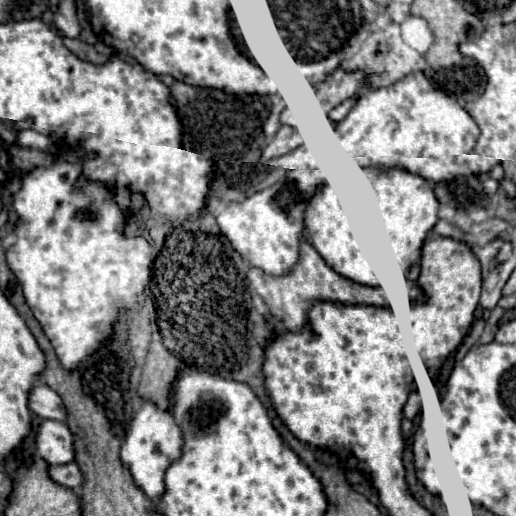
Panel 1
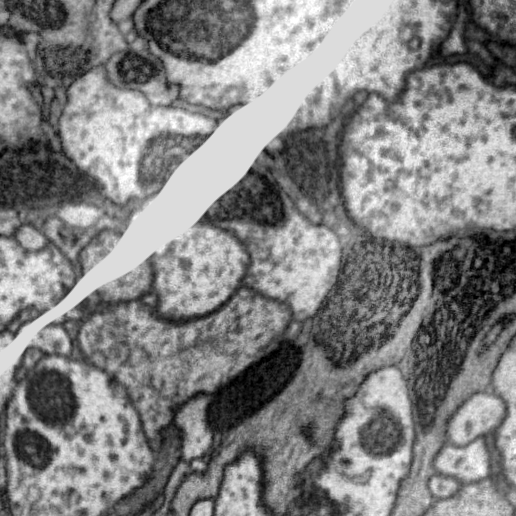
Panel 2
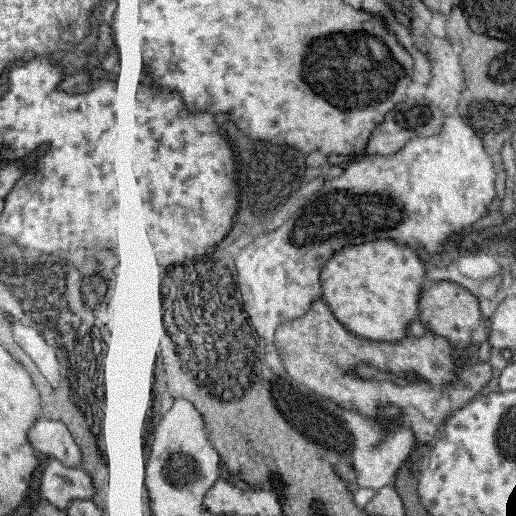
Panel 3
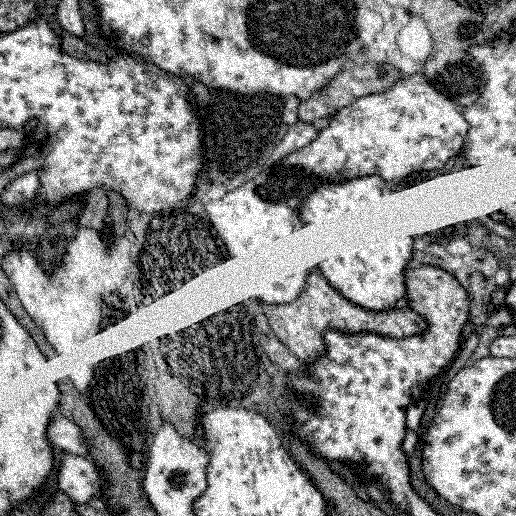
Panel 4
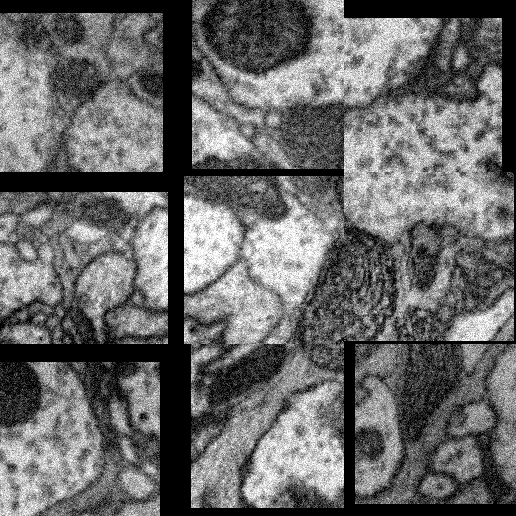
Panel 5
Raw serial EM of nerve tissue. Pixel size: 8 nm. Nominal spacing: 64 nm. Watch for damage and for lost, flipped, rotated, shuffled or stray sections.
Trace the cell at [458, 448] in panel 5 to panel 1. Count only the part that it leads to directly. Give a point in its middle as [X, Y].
[54, 444]

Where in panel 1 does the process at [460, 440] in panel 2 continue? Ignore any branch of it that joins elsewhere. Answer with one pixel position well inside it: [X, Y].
[45, 403]

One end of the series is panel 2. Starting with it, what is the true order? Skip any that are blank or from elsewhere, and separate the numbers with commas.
2, 3, 5, 4, 1

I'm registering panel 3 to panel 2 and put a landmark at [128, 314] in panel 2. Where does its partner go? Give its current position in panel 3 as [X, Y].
[447, 348]

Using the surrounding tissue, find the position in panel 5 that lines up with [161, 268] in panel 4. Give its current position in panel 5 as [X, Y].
[370, 284]

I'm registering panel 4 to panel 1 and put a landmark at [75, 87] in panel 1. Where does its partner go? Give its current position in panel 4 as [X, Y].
[85, 90]

